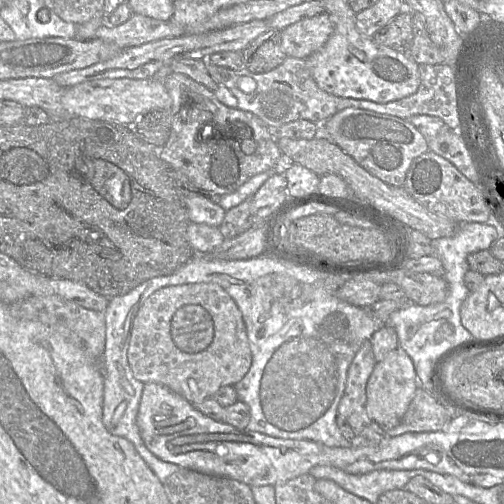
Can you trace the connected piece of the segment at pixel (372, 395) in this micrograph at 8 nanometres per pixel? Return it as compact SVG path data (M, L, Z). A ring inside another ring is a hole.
M399 348L389 352L382 361L376 362L366 385L367 410L372 421L385 430L397 426L419 387L411 358Z

